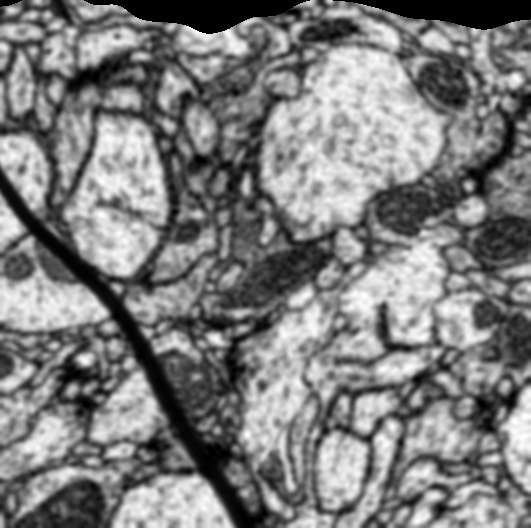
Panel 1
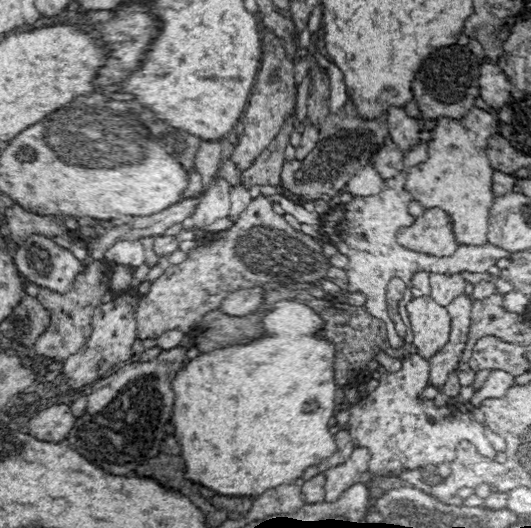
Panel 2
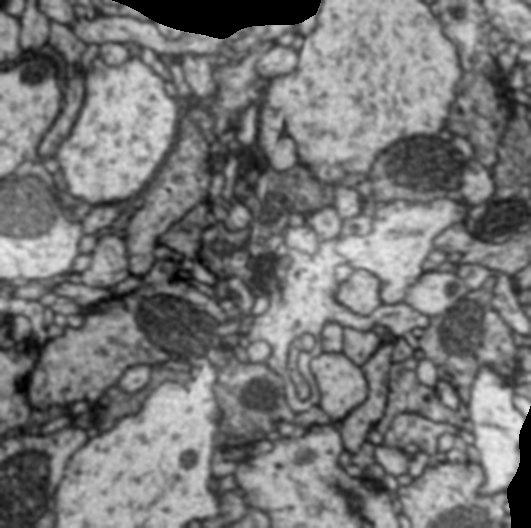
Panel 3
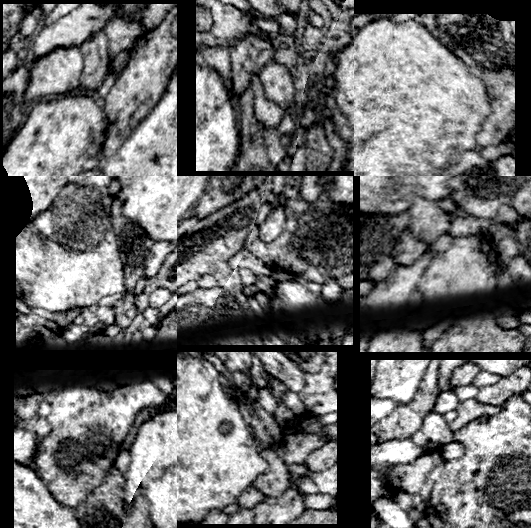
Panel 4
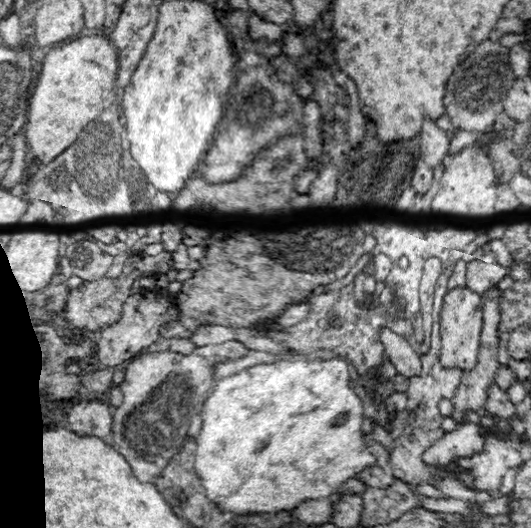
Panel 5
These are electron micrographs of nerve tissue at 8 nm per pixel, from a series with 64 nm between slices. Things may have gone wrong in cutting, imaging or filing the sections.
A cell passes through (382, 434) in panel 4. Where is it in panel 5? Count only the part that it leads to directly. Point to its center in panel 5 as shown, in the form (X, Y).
(473, 390)

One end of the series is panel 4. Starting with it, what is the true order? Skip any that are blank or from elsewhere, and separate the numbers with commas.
4, 5, 1, 2, 3

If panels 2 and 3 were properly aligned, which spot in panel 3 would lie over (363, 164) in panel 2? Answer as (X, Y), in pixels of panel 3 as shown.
(306, 223)

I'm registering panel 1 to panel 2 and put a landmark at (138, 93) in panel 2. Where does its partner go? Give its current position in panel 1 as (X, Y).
(69, 221)

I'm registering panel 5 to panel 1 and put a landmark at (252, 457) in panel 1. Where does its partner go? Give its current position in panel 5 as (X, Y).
(399, 295)

